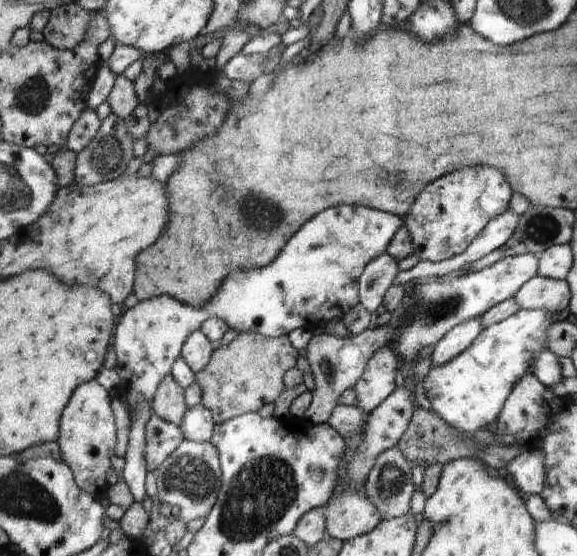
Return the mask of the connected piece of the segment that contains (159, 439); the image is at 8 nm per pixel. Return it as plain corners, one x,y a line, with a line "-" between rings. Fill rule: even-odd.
151,413
145,425
145,460
148,470
154,471
184,439
180,426
160,419

